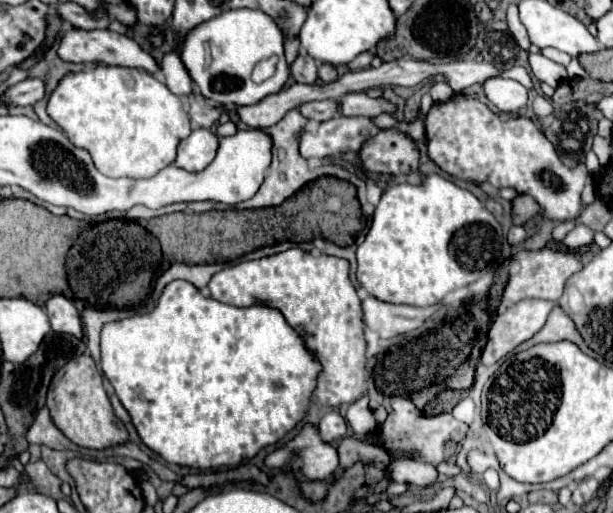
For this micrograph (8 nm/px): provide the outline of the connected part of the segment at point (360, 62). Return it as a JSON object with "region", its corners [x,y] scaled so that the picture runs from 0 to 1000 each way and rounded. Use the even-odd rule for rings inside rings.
{"region":[[[595,99],[595,103],[589,103],[586,111],[579,111],[573,123],[569,123],[569,135],[573,138],[582,138],[582,135],[599,135],[602,127],[605,127],[605,115],[612,111],[612,103],[608,99]]]}

